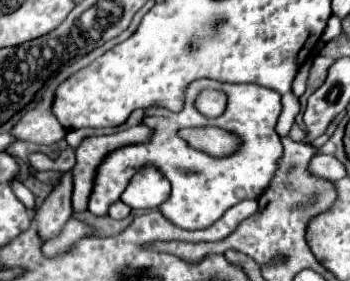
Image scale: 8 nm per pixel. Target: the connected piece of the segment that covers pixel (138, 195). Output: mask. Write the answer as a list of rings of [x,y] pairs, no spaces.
[[[143,167],[127,185],[121,201],[131,209],[157,209],[167,201],[171,185],[157,167]]]

